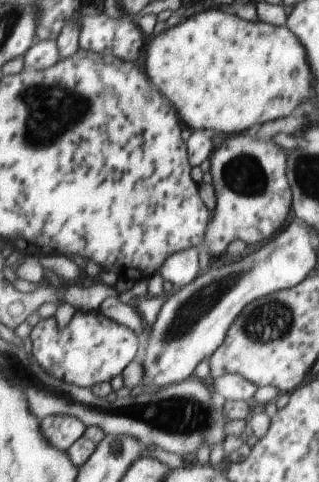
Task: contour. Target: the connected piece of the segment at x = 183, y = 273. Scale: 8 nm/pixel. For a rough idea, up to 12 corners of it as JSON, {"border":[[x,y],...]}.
{"border":[[198,249],[171,255],[160,274],[182,288],[201,271]]}

